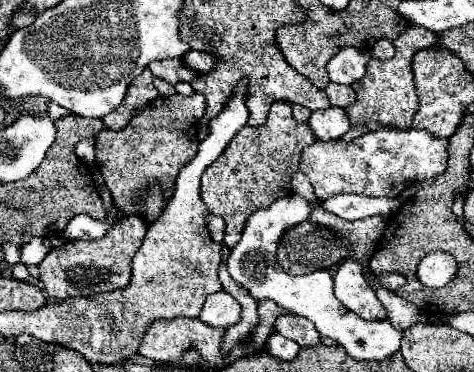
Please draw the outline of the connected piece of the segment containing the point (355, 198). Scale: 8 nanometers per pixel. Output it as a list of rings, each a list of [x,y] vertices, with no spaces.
[[[334,195],[322,203],[326,211],[346,219],[358,221],[372,215],[392,215],[402,207],[402,199],[388,197],[366,197],[366,195]]]

